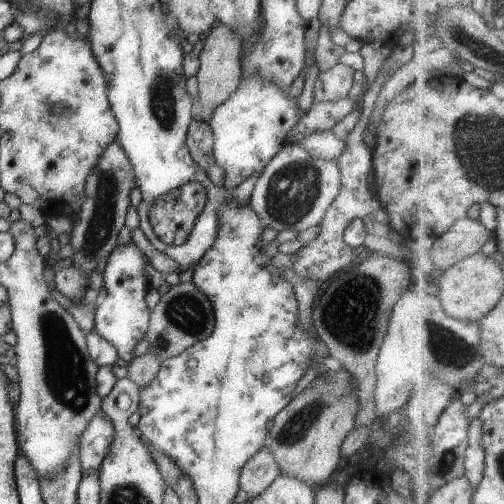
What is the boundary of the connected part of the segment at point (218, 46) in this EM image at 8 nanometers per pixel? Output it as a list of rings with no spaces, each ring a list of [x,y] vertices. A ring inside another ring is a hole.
[[[215,22],[214,26],[206,33],[203,47],[197,55],[200,65],[195,75],[195,78],[197,78],[197,98],[201,108],[199,112],[201,121],[207,123],[213,108],[227,100],[227,97],[231,96],[235,92],[235,88],[239,86],[242,77],[241,67],[239,66],[240,48],[241,40],[239,40],[239,36],[221,23]]]

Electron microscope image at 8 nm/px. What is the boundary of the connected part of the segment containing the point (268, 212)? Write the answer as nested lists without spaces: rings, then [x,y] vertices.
[[[287,143],[263,167],[249,194],[249,206],[259,216],[261,228],[304,231],[319,224],[337,194],[340,172],[335,160],[311,158],[299,143]]]

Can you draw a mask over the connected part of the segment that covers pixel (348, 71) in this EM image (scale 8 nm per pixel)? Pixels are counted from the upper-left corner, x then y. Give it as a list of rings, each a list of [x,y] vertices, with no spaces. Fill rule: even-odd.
[[[340,61],[324,71],[319,71],[313,82],[313,101],[336,101],[345,98],[351,88],[353,69]]]

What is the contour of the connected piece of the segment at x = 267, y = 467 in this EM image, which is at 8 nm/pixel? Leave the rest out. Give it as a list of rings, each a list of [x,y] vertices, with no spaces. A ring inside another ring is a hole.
[[[266,442],[241,467],[238,478],[239,490],[243,490],[250,498],[261,494],[279,474],[275,458],[271,450],[267,450]]]

